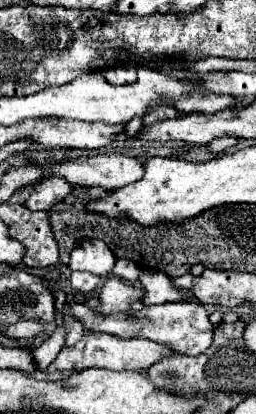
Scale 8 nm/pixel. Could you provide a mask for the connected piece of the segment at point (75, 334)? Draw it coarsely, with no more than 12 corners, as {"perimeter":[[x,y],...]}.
{"perimeter":[[66,306],[62,310],[62,318],[72,324],[68,332],[66,346],[74,344],[84,336],[84,326],[78,320],[66,314]]}

